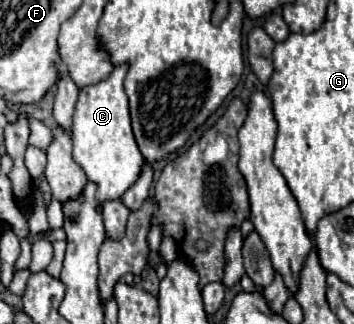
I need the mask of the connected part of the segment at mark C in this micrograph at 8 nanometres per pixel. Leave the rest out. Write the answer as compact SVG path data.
M127 64L117 66L107 80L83 88L73 114L73 160L83 168L87 178L97 184L97 202L119 200L125 190L137 182L145 164L131 132L129 100L123 88L125 74Z

